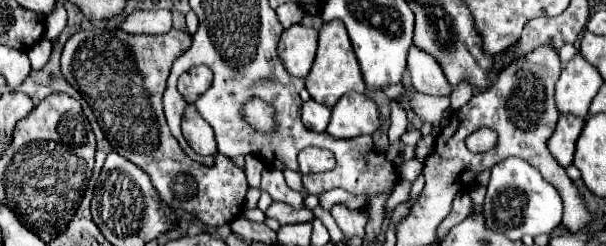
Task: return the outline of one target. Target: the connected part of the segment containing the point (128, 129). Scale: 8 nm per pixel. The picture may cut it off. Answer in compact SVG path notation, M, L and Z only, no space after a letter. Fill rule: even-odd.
M109 28L83 30L67 40L61 56L61 70L67 82L81 92L97 114L115 152L143 168L151 176L159 196L173 210L191 212L209 226L223 226L243 212L245 194L249 190L245 172L231 160L225 160L225 156L217 156L213 168L191 160L169 132L163 114L163 92L171 64L189 44L191 36L175 28L161 36L127 34Z

